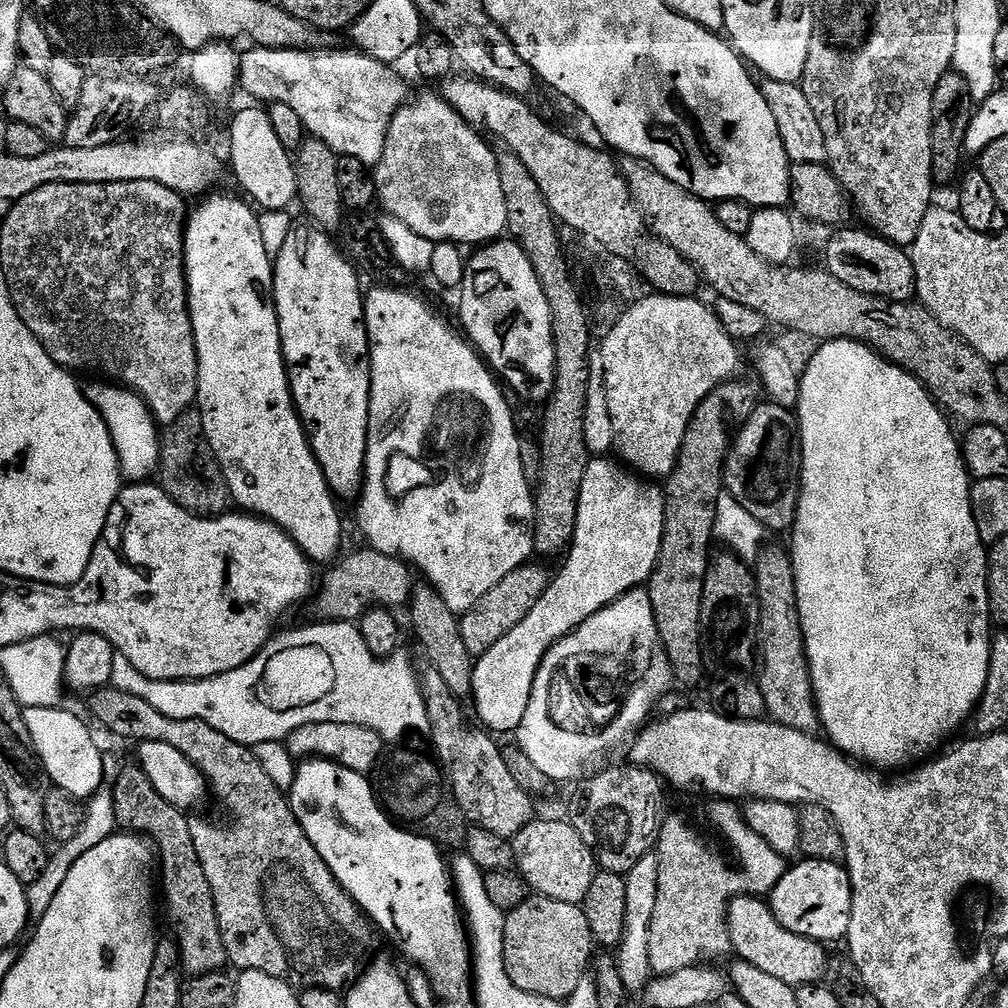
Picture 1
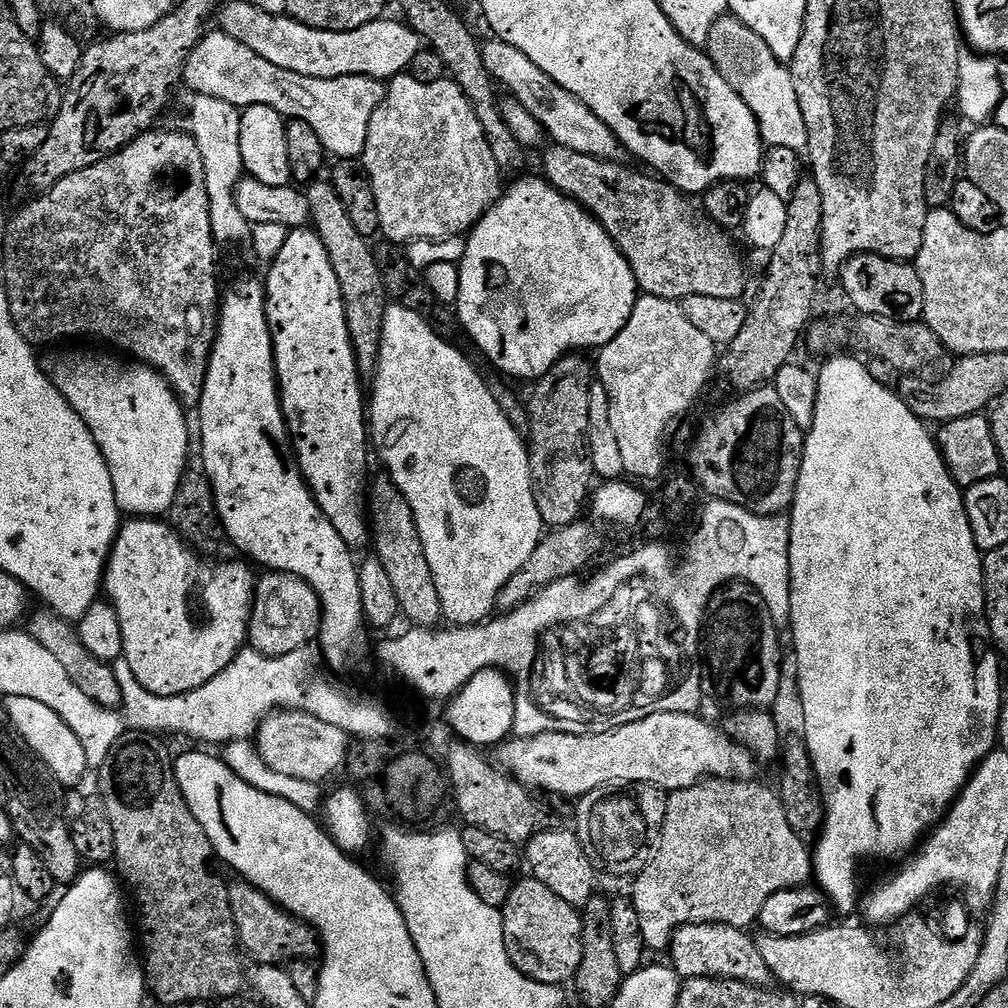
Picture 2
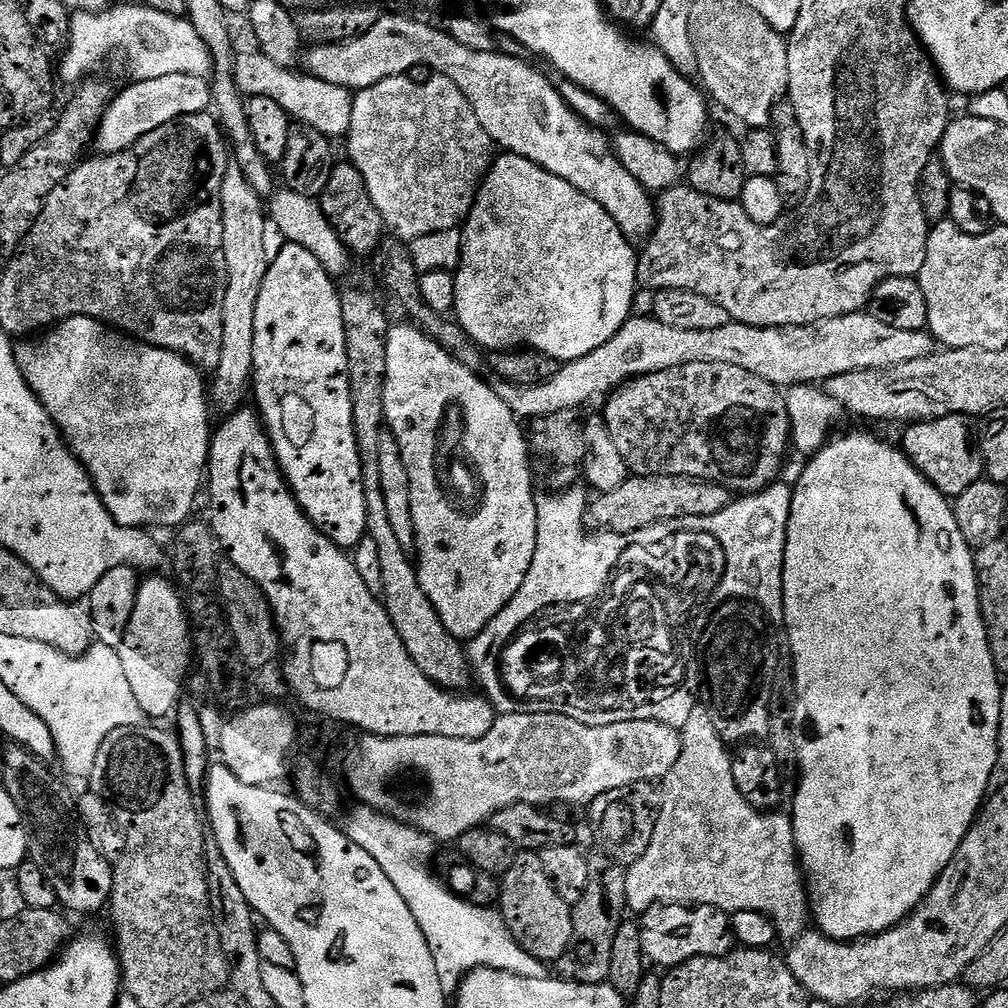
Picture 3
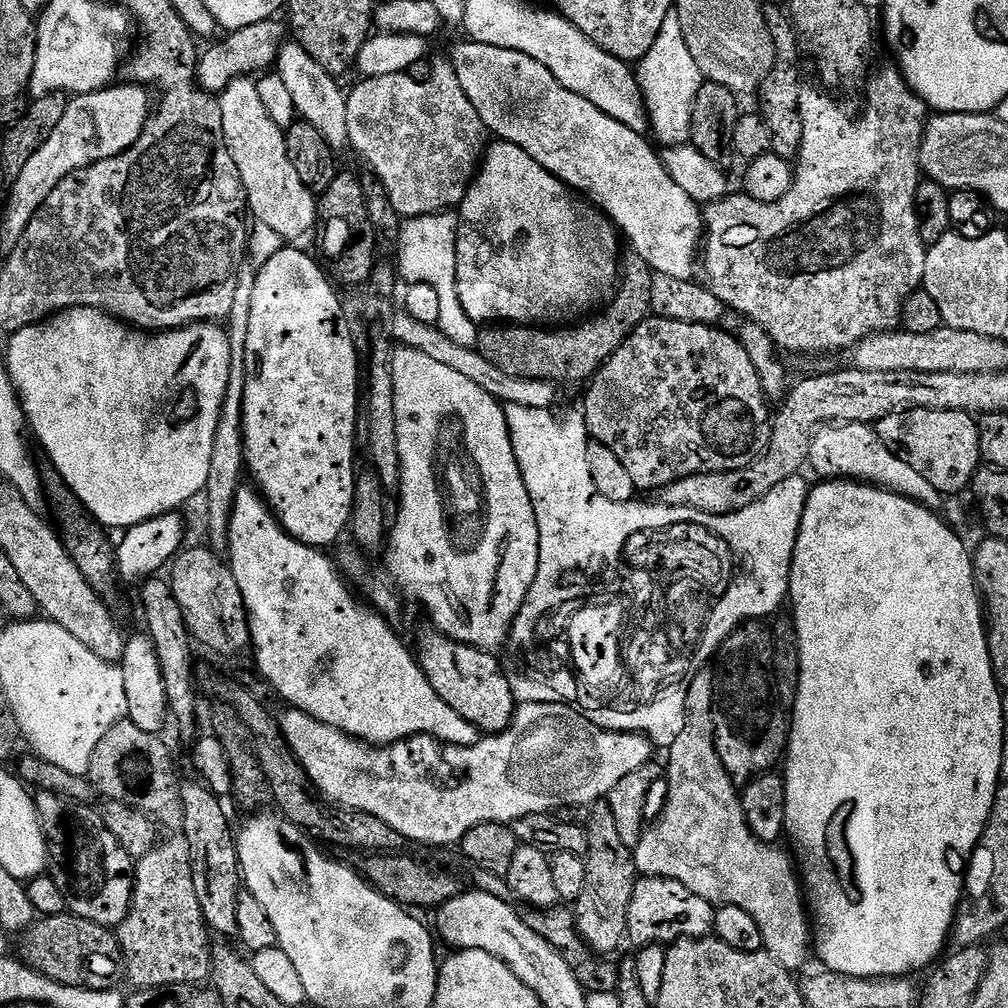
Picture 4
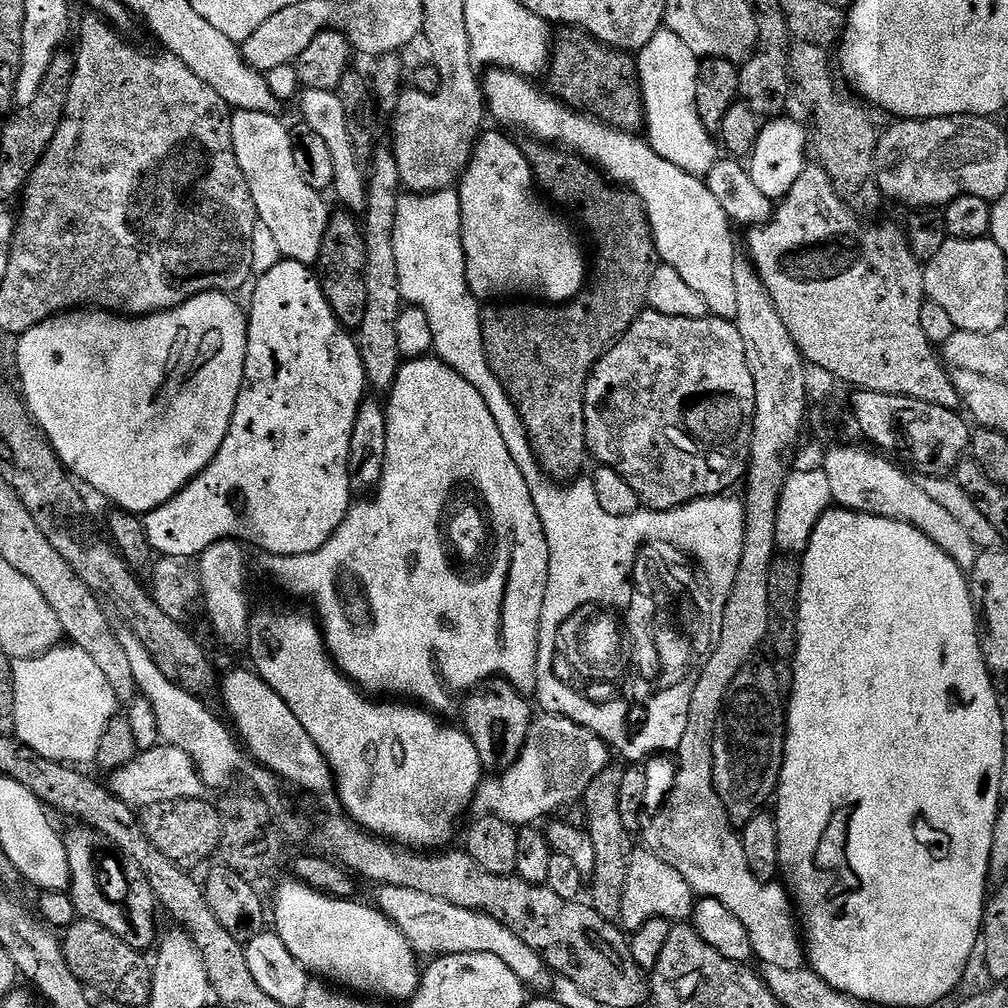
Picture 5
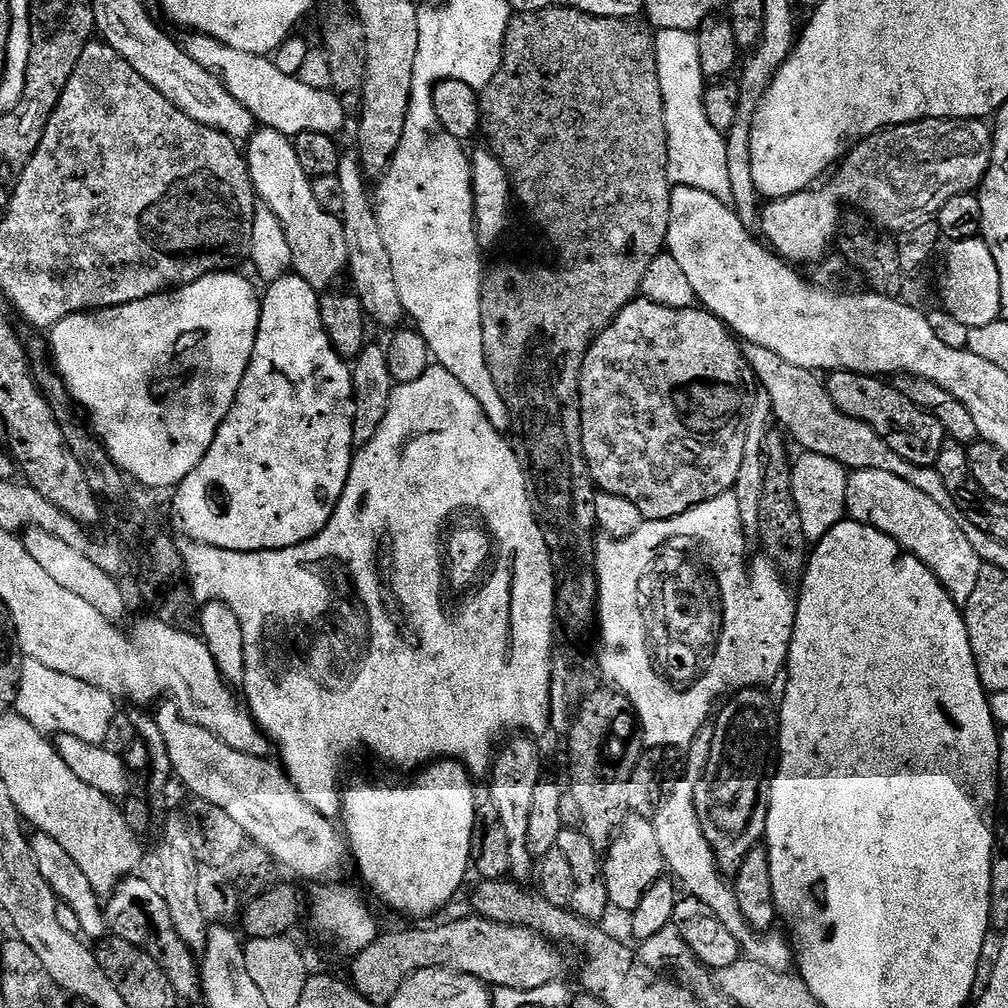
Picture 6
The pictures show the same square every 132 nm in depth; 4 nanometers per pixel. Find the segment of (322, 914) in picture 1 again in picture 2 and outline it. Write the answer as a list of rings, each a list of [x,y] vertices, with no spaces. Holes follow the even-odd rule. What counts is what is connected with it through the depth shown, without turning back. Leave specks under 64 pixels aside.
[[[51,610],[43,611],[27,617],[29,620],[26,630],[41,646],[46,646],[46,650],[50,650],[50,654],[54,654],[54,658],[58,658],[62,670],[66,670],[66,674],[70,674],[70,682],[74,682],[74,686],[78,686],[78,690],[82,690],[82,694],[86,694],[86,698],[90,698],[90,702],[103,708],[119,709],[123,705],[124,699],[118,686],[115,667],[111,663],[94,658],[94,654],[90,654],[90,650],[86,650],[86,646],[82,646],[82,638],[75,623],[62,619]],[[247,882],[228,884],[230,910],[236,923],[236,938],[243,955],[249,961],[256,960],[257,965],[275,964],[287,965],[294,960],[306,960],[315,957],[318,952],[318,937],[310,925],[297,916],[285,912],[266,894],[262,894]],[[249,956],[249,957],[248,957]]]

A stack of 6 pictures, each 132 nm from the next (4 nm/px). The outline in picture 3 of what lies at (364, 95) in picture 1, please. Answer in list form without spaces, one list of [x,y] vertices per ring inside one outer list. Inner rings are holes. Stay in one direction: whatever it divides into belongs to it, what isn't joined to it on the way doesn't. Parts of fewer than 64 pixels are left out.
[[[147,2],[115,4],[102,12],[72,12],[68,47],[63,49],[61,56],[64,57],[58,60],[58,76],[63,83],[65,80],[76,86],[95,77],[111,56],[124,64],[133,81],[166,78],[166,74],[194,74],[205,78],[213,75],[210,50],[187,18],[162,14],[162,10],[154,10]],[[251,51],[245,56],[237,55],[234,60],[236,84],[245,97],[274,98],[282,106],[282,110],[288,112],[293,121],[314,126],[314,130],[322,130],[322,134],[333,138],[347,137],[354,97],[349,89],[342,86],[330,86],[330,82],[320,80],[311,74],[299,76],[299,71],[278,66],[263,52]]]

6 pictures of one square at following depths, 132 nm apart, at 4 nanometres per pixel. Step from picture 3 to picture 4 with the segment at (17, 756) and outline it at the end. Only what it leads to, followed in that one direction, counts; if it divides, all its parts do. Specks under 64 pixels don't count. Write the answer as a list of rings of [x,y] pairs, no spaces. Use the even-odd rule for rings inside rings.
[[[37,791],[34,796],[37,816],[41,822],[48,844],[47,871],[65,896],[67,911],[74,916],[81,916],[104,928],[117,929],[128,916],[132,907],[132,885],[134,883],[134,858],[110,834],[99,811],[92,806],[81,806],[79,803],[56,796],[53,792]]]

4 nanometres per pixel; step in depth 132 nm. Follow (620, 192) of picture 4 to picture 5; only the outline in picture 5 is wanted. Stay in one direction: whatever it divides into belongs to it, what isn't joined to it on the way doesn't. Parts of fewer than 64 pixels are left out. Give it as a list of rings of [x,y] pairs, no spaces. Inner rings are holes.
[[[489,67],[485,72],[488,73],[485,76],[483,73],[482,76],[484,103],[491,119],[493,116],[498,123],[505,124],[505,126],[500,125],[505,129],[517,128],[518,131],[525,132],[533,141],[571,150],[575,155],[599,169],[613,185],[623,186],[635,192],[636,197],[644,203],[644,209],[652,227],[652,237],[656,243],[657,257],[663,263],[674,266],[674,270],[682,274],[683,280],[694,290],[698,290],[702,298],[706,298],[706,306],[711,315],[735,317],[734,262],[738,257],[738,251],[732,245],[734,225],[729,220],[726,210],[718,206],[718,198],[710,194],[707,183],[701,177],[691,176],[686,170],[674,166],[674,162],[666,162],[666,158],[659,156],[647,139],[640,137],[639,140],[631,131],[613,128],[612,125],[605,124],[603,120],[598,120],[575,108],[569,108],[563,100],[557,100],[551,94],[543,96],[532,85],[535,83],[529,77],[520,76],[508,68]]]

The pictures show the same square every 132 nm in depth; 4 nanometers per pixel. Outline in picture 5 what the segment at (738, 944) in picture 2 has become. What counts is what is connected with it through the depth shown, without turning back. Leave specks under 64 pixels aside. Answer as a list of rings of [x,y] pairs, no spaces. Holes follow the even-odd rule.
[[[647,850],[633,851],[632,857],[628,860],[628,873],[626,874],[626,886],[622,894],[622,906],[618,917],[625,933],[637,932],[643,924],[654,918],[662,918],[673,922],[684,922],[692,915],[694,907],[694,893],[692,888],[662,858],[658,858]]]

